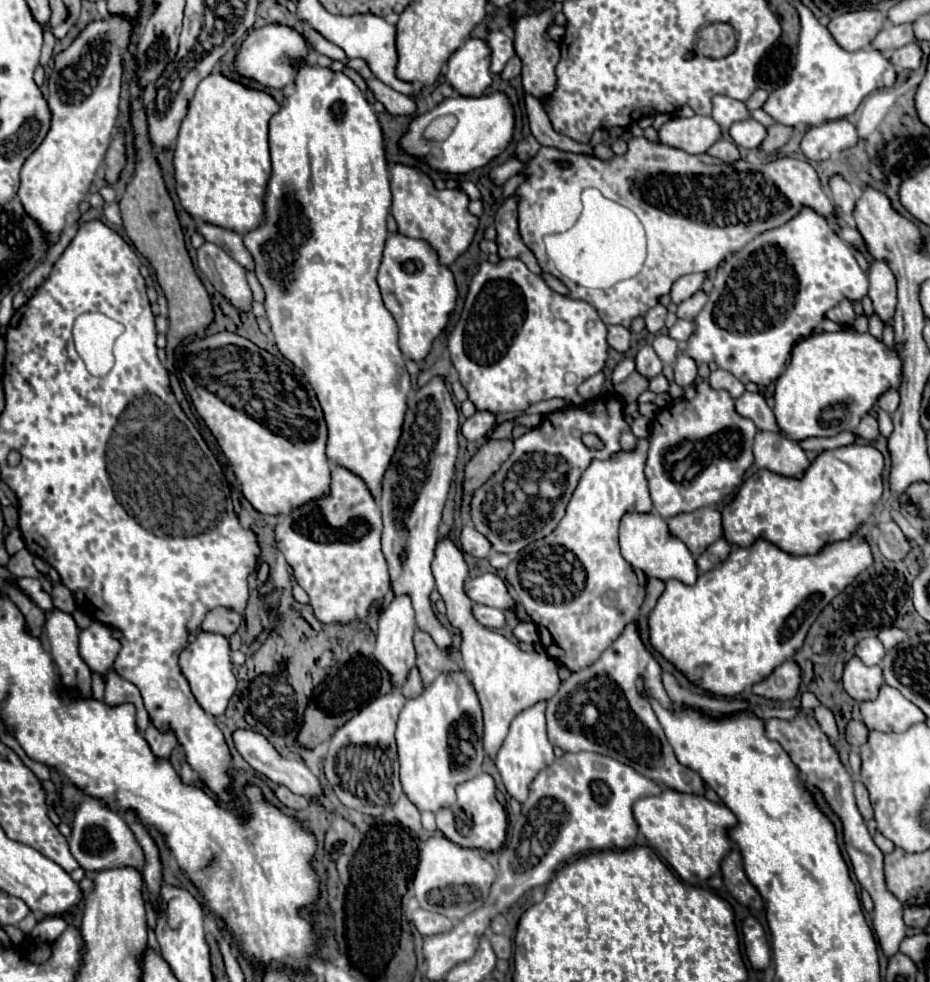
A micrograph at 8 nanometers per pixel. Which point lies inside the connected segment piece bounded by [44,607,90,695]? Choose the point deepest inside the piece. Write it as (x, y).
(60, 629)

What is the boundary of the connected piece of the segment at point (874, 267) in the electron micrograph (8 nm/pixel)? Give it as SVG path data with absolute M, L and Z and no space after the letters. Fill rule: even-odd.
M870 259L868 267L868 279L870 289L868 297L874 303L874 311L880 315L882 321L888 321L894 317L896 307L896 279L890 265L882 259Z

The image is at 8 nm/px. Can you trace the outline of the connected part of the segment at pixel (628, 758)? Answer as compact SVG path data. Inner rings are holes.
M630 621L598 661L572 673L566 685L560 687L560 693L548 701L546 721L550 743L562 751L594 751L608 755L674 791L702 795L704 781L696 771L684 767L674 757L652 707L636 689L638 677L644 677L648 695L658 699L664 707L672 707L662 685L662 667L646 649L638 631L638 621Z

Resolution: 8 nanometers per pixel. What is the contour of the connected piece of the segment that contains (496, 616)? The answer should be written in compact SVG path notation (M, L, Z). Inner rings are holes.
M474 605L474 617L490 629L500 629L504 625L504 611L496 609L496 607L488 607L488 605Z

